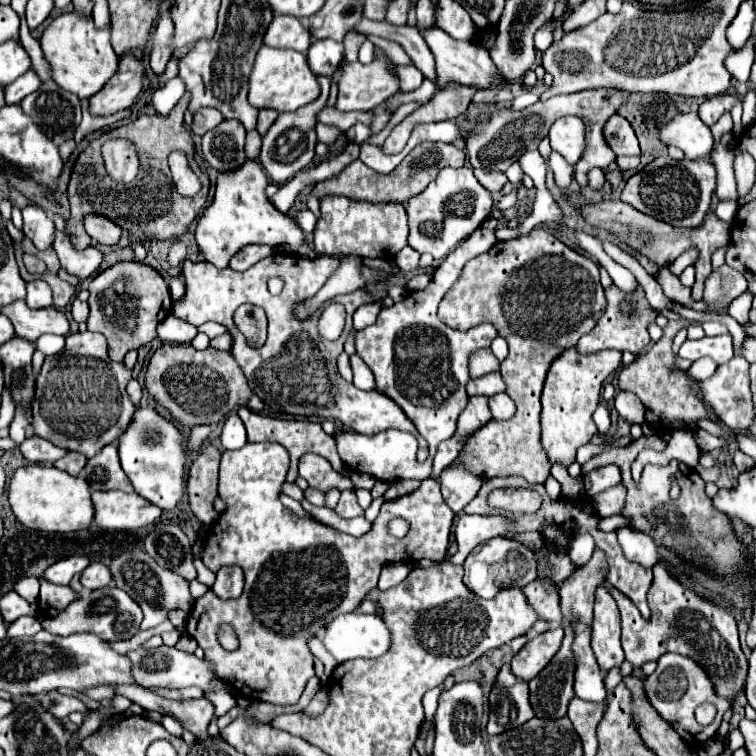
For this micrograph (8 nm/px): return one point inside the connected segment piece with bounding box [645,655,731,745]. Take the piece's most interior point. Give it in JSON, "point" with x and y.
{"point":[678,685]}

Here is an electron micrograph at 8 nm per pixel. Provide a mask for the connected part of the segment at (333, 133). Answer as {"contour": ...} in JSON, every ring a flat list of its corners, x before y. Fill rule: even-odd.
{"contour":[[321,123,315,129,317,129,317,141,325,143,325,145,329,145,329,141,333,141,333,137,337,137,337,133,341,133,339,129,329,127,329,125,321,125]]}

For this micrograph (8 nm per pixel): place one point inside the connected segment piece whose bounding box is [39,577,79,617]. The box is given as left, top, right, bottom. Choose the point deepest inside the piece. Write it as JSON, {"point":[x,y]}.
{"point":[53,599]}

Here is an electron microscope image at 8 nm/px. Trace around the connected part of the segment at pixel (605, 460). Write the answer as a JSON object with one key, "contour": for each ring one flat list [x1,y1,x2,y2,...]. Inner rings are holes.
{"contour":[[659,435,641,437,637,441,631,441,627,447,605,447,601,453,593,455,589,461,581,465,582,473,586,475,591,470,607,464,619,465,623,485,627,487,627,503,625,503,625,509,621,511,621,515,631,517,633,529,639,529,639,531,651,535,659,545,669,547,671,551,683,555,685,559,703,563,707,567,715,569,717,573,723,573,727,579,731,579,735,573,749,571,751,565,749,565,747,551,737,541,729,519,721,511,717,511,713,507,711,499,705,495,705,483,697,475,695,469,681,465,679,461,671,461,667,467,649,465,643,469,641,485,633,483,631,463,639,455,639,451,645,447,661,447,661,437],[671,477,675,477,681,487,681,495,675,501,669,497]]}

